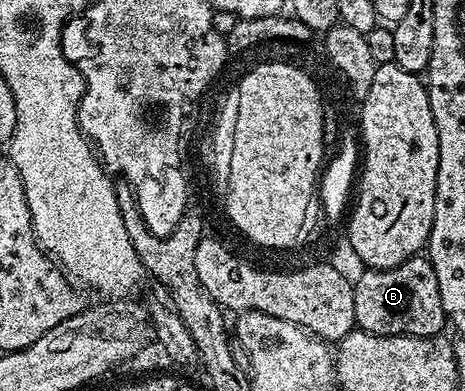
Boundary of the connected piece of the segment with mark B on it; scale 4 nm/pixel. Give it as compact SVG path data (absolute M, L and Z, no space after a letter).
M417 256L398 264L389 270L363 271L360 279L355 279L352 291L354 292L354 316L356 326L367 334L378 336L414 336L415 338L434 338L445 329L446 319L442 308L442 296L438 296L438 276L434 276L434 268L429 264L427 257Z

